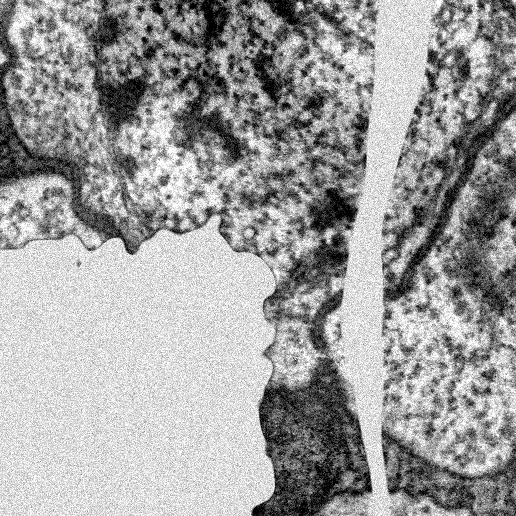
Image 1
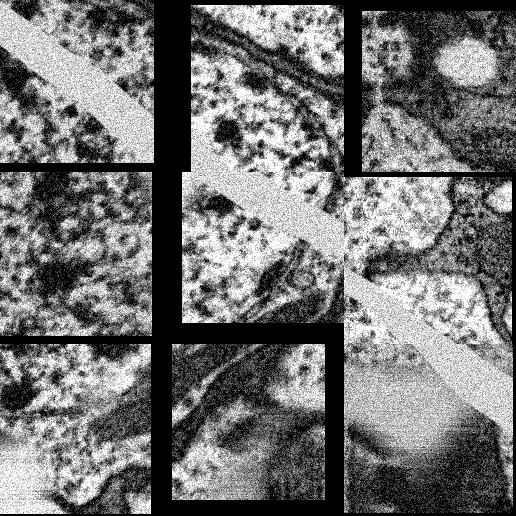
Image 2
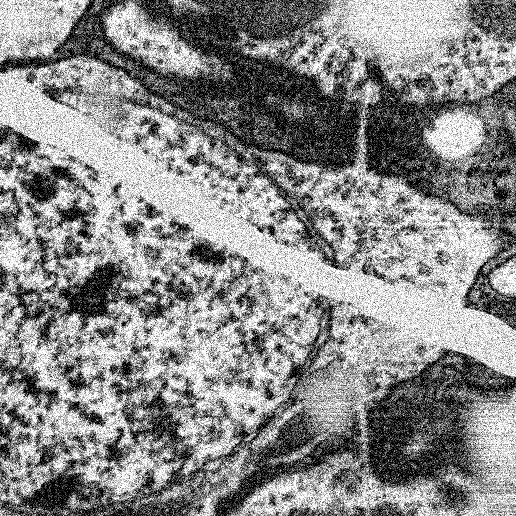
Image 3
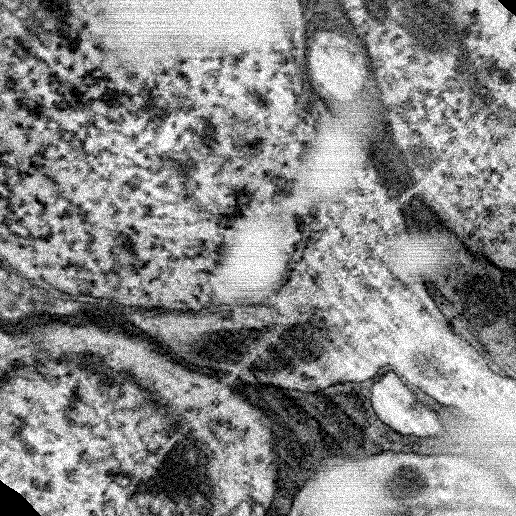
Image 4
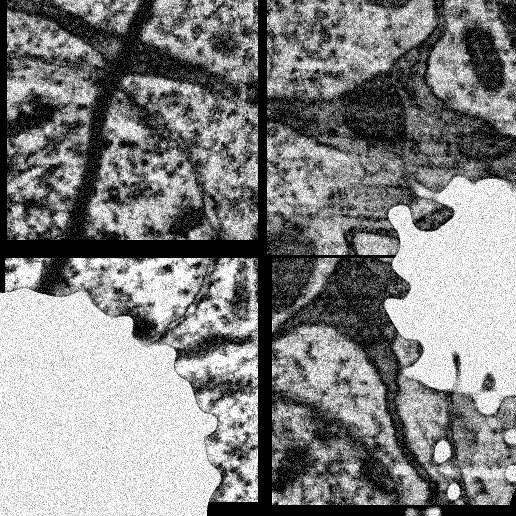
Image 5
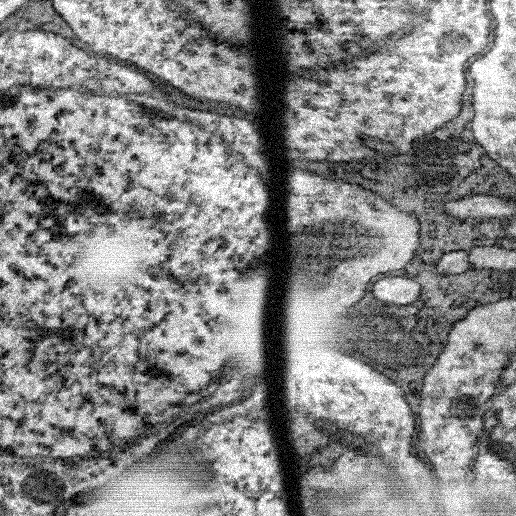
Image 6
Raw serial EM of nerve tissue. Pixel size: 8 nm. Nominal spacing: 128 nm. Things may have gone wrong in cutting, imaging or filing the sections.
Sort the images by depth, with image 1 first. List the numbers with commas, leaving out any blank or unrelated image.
1, 2, 3, 4, 5, 6

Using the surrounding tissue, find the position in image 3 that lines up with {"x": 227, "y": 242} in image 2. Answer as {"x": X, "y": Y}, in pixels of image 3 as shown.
{"x": 230, "y": 362}

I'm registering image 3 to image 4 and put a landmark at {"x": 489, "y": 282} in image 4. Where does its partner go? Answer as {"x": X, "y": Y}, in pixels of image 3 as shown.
{"x": 485, "y": 134}

